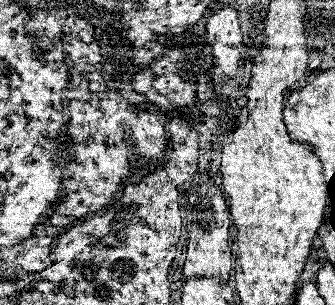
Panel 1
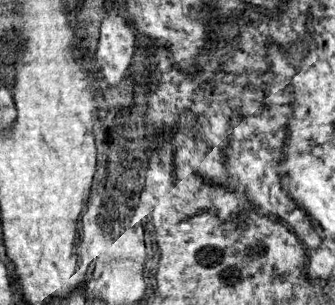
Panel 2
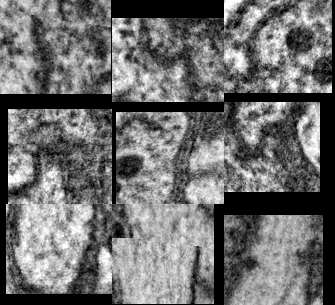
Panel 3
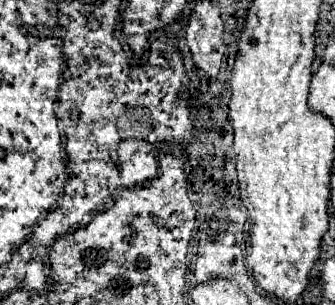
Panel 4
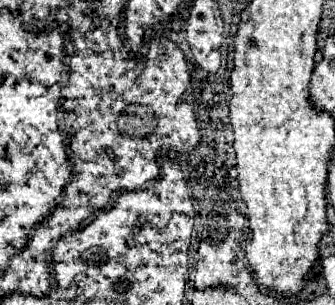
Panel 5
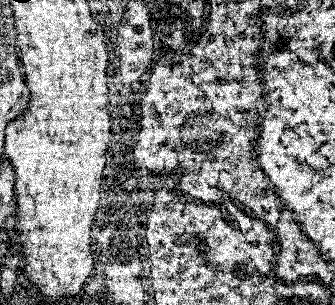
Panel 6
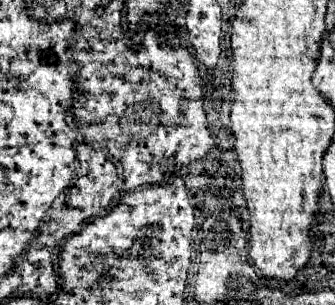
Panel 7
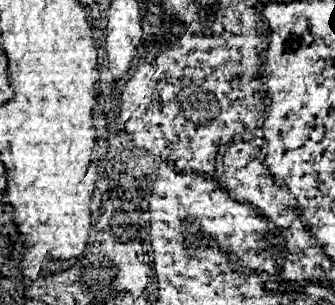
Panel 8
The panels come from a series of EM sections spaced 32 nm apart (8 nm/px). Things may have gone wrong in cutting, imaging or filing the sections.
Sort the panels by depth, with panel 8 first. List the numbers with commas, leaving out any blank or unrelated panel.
8, 7, 6, 5, 4, 3, 2, 1

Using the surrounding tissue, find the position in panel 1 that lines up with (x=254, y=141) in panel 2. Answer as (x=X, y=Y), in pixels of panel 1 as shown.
(x=99, y=133)

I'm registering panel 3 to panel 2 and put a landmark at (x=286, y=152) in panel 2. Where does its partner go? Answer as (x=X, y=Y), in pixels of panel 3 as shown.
(x=34, y=50)

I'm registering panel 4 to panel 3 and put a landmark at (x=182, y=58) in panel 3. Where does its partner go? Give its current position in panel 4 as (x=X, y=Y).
(x=54, y=38)

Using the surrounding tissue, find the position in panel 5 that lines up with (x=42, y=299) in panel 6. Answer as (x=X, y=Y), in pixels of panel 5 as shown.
(x=297, y=285)

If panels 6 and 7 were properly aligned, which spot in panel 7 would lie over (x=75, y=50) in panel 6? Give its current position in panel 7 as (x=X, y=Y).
(x=264, y=36)

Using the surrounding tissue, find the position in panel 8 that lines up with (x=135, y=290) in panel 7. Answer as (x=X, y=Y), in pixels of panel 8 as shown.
(x=206, y=275)

